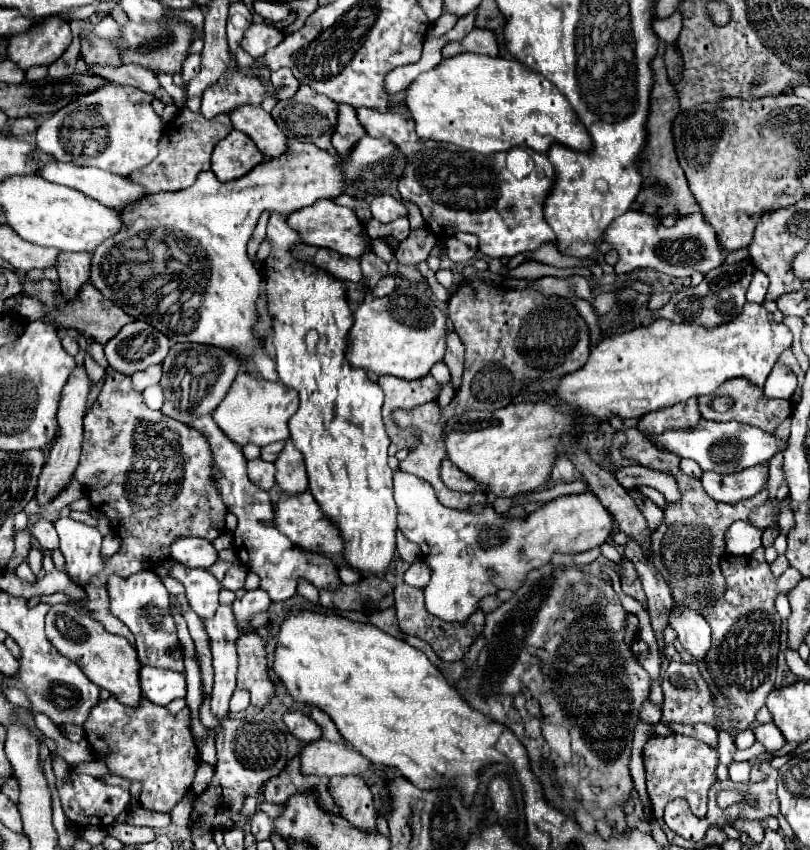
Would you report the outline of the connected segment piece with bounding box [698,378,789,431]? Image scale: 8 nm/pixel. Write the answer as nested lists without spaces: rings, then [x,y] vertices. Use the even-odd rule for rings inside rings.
[[[732,378],[732,380],[724,382],[712,396],[704,396],[704,398],[700,396],[698,408],[700,408],[702,418],[706,418],[706,420],[722,420],[722,422],[738,420],[738,422],[758,426],[765,431],[765,428],[773,428],[765,426],[773,424],[773,421],[768,421],[768,414],[778,414],[780,404],[784,408],[784,402],[789,401],[766,398],[764,390],[760,386],[752,386],[752,382],[748,382],[746,378]],[[722,394],[734,398],[734,406],[726,414],[720,414],[720,412],[714,412],[712,408],[708,408],[708,400],[712,400],[714,396],[722,396]]]

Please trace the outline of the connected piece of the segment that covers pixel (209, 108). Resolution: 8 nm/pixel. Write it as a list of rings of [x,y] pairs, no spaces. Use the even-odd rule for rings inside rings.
[[[240,72],[230,78],[220,78],[214,86],[210,86],[202,96],[202,116],[216,118],[218,114],[230,114],[238,106],[262,106],[264,96],[276,96],[276,88],[272,82],[262,78],[250,78]]]

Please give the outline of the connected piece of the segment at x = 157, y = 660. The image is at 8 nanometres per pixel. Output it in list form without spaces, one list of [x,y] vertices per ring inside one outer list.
[[[138,572],[130,578],[110,576],[108,580],[108,592],[110,592],[110,612],[122,620],[130,632],[136,638],[138,648],[138,660],[146,666],[158,666],[168,668],[176,672],[184,672],[182,664],[182,650],[176,636],[176,624],[170,612],[170,596],[160,578],[156,578],[154,572]]]

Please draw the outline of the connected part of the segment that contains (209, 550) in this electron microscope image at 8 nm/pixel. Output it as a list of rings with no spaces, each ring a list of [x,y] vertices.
[[[178,538],[172,544],[170,556],[188,568],[210,568],[218,560],[212,542],[202,538]]]

